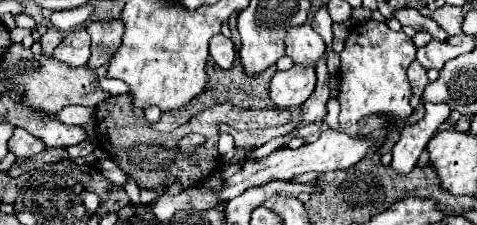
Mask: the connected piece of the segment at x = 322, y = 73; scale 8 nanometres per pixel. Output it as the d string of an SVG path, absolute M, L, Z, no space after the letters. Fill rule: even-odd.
M322 57L316 63L316 75L318 75L318 83L316 83L316 91L308 97L308 103L304 103L304 107L300 107L300 125L294 129L294 133L298 135L302 127L306 127L308 123L316 121L316 119L324 119L326 115L326 103L330 97L328 91L328 69L326 69L326 59Z

